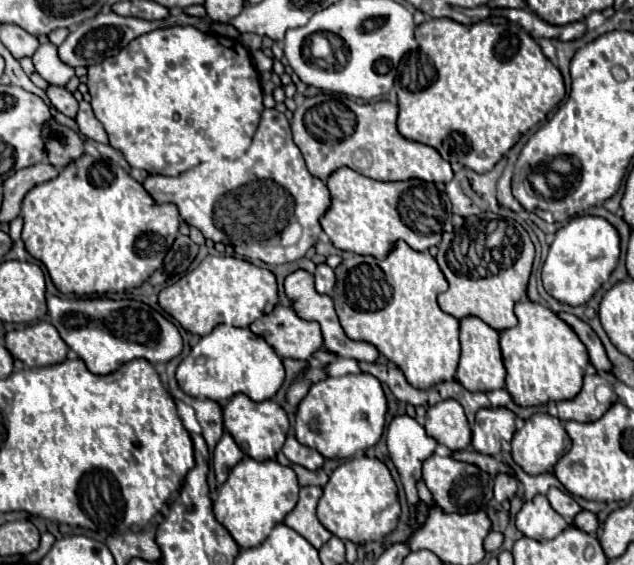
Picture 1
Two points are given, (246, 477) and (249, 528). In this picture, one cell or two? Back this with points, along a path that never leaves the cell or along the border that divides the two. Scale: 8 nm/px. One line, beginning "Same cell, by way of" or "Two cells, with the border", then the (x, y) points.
Same cell, by way of (266, 502)

